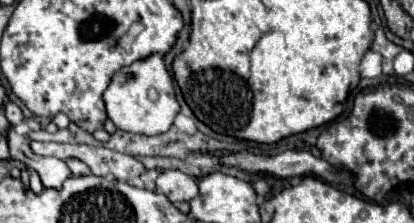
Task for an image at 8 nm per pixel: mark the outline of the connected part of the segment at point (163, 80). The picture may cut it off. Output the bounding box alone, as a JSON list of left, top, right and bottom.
[103,54,179,136]

